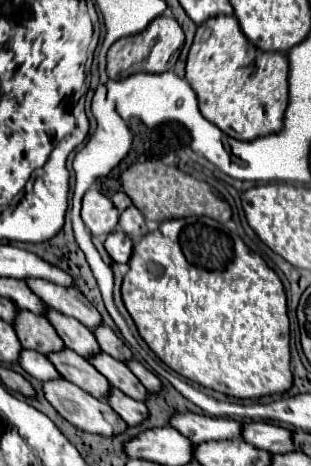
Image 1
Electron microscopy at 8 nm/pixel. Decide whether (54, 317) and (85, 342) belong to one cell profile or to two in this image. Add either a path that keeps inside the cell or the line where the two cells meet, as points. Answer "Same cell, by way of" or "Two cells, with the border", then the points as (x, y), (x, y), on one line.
Same cell, by way of (70, 331)

